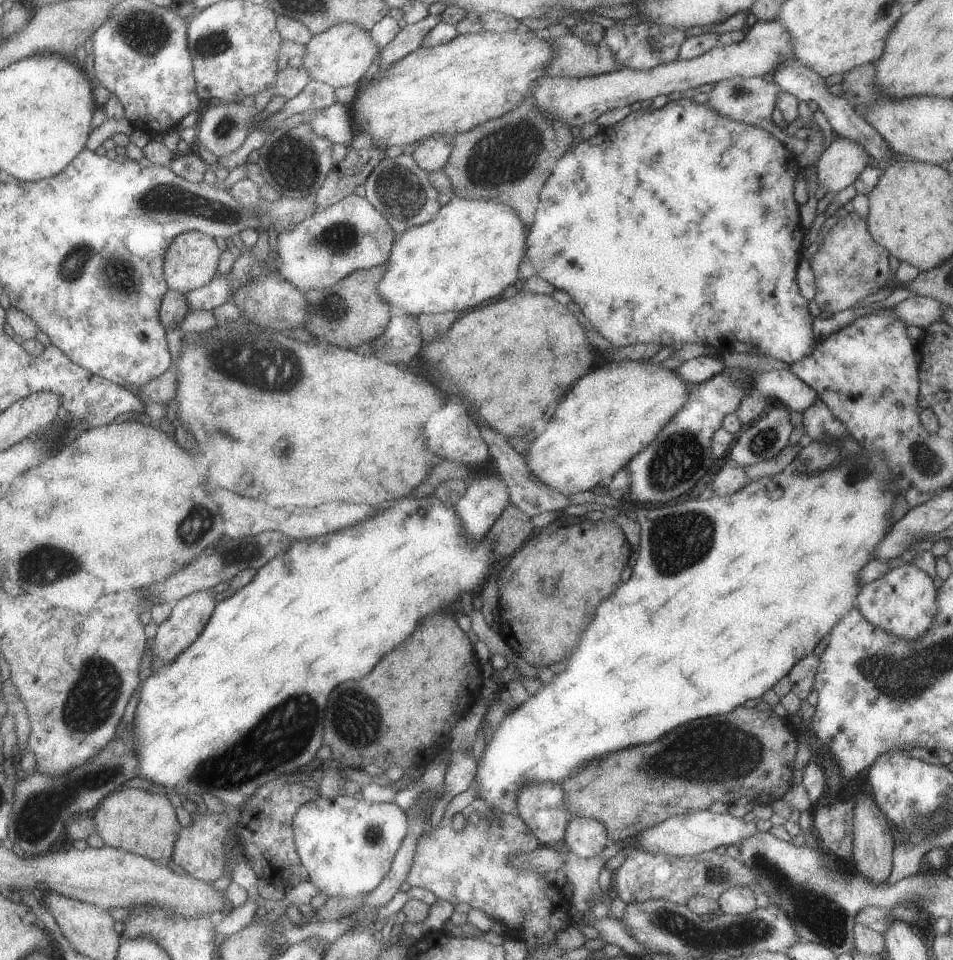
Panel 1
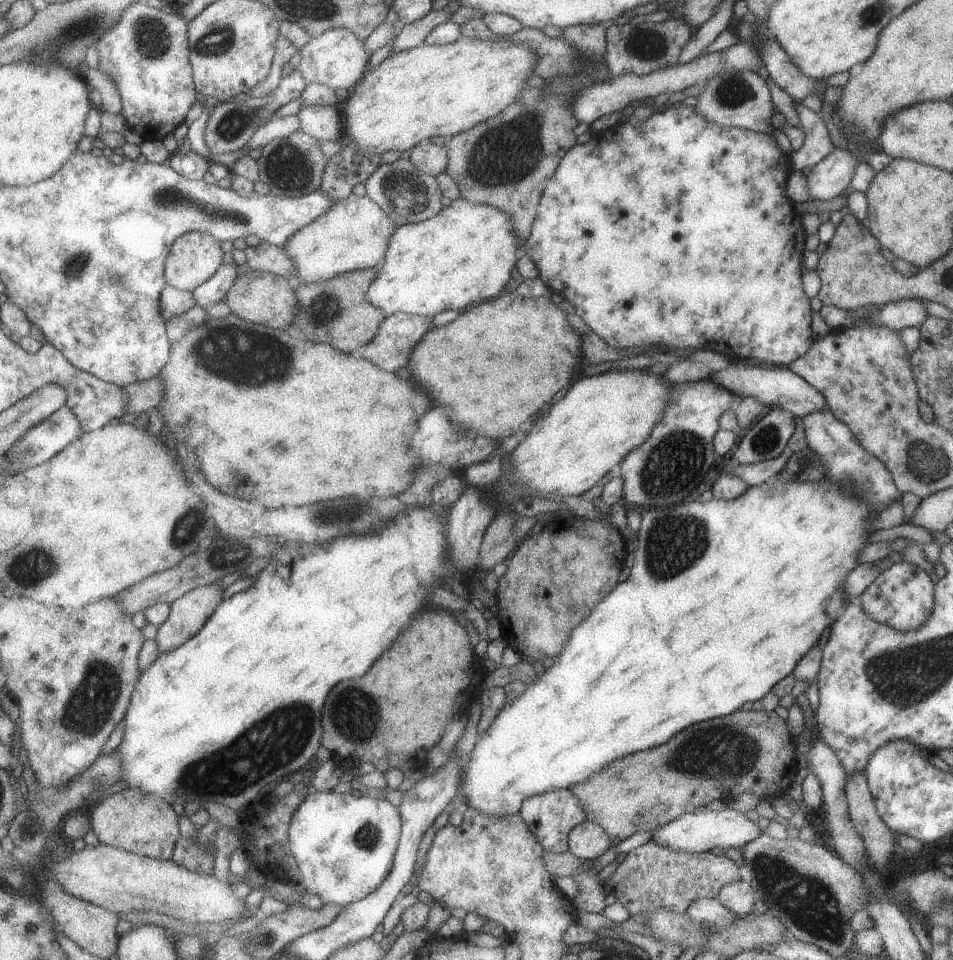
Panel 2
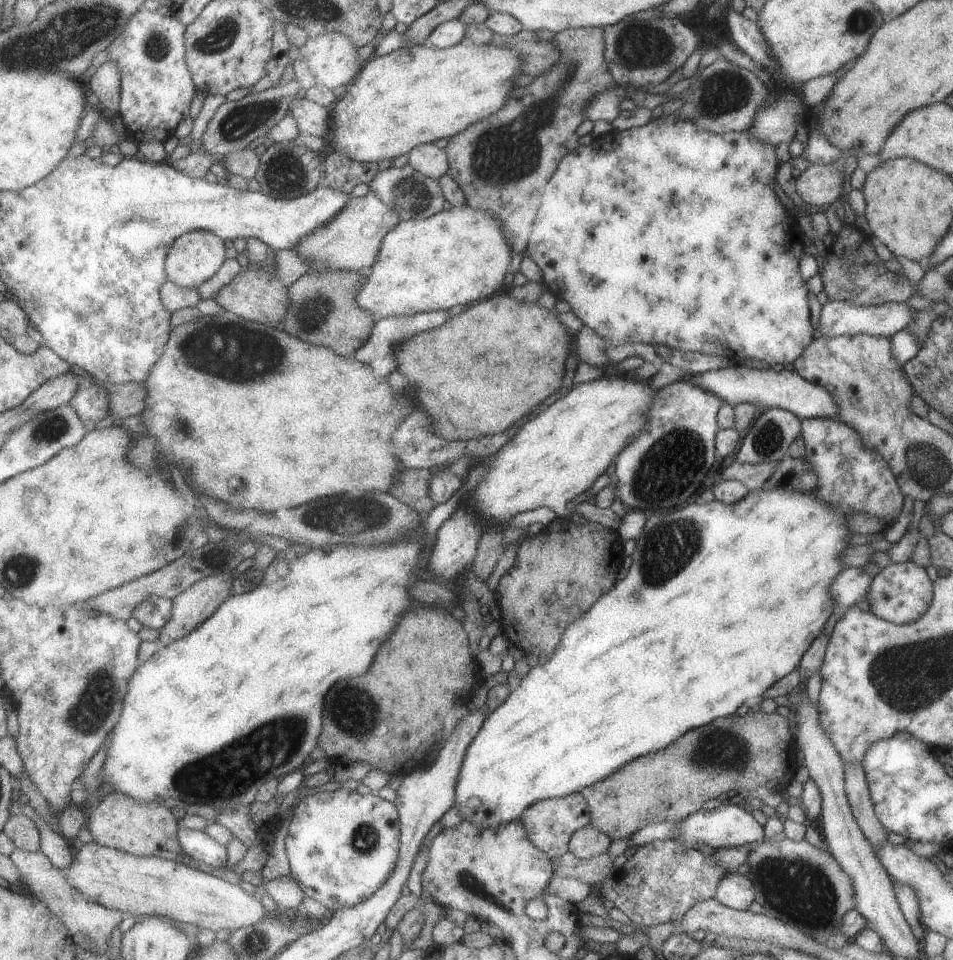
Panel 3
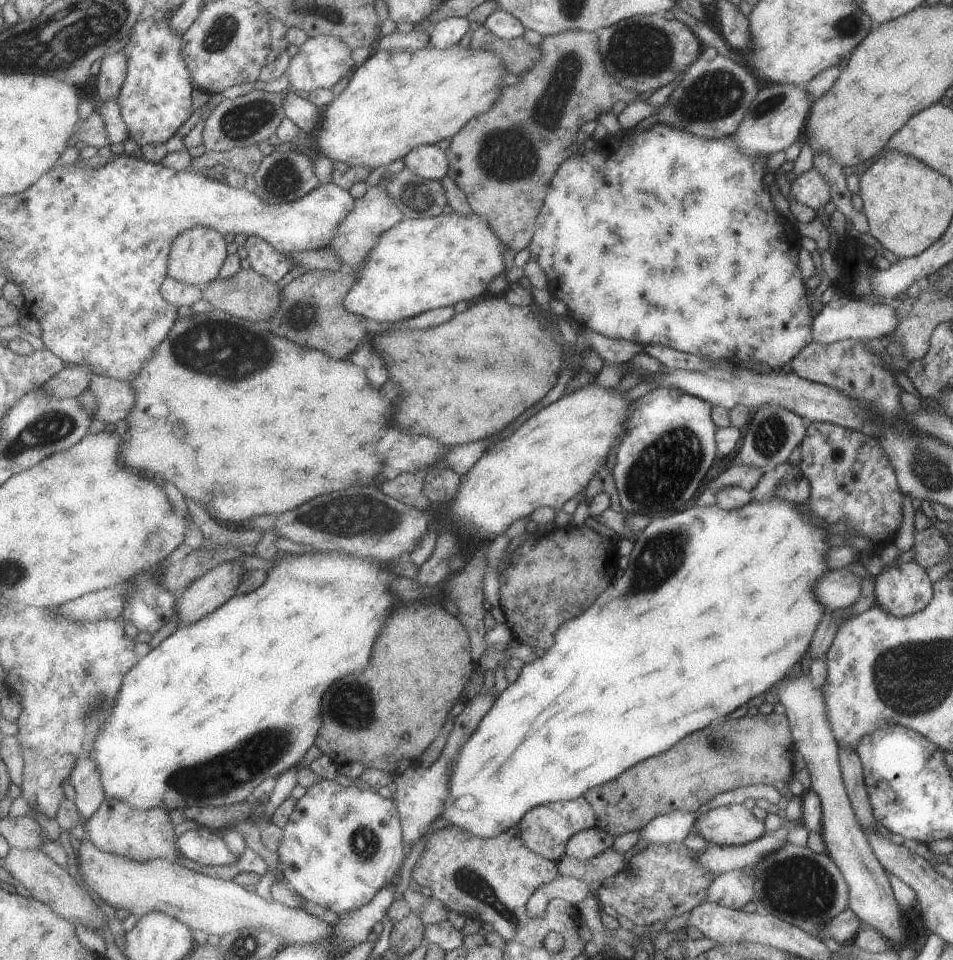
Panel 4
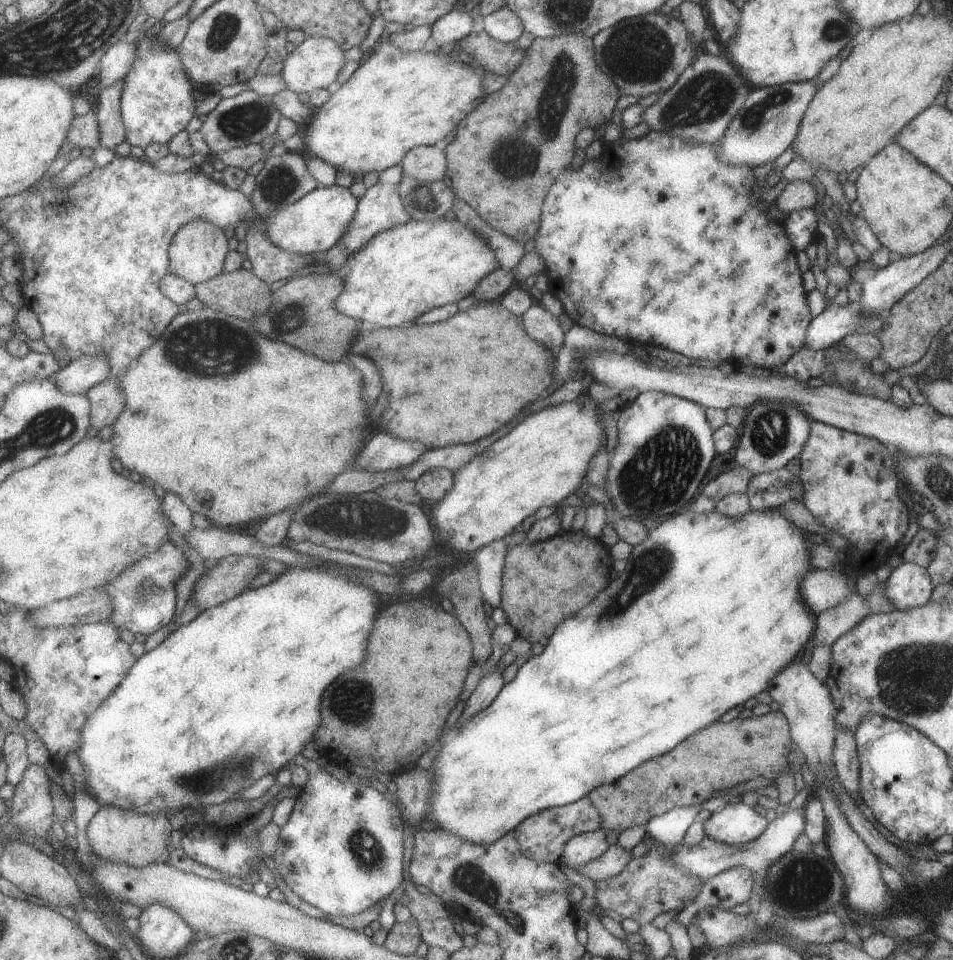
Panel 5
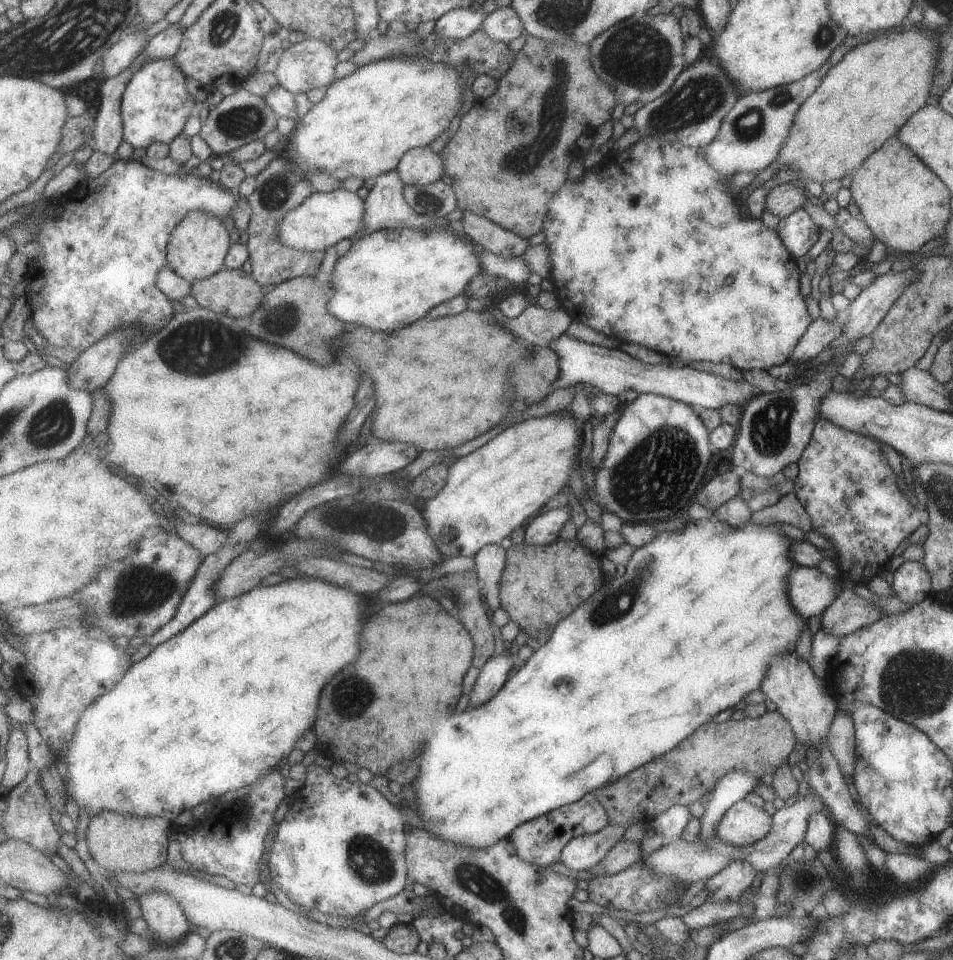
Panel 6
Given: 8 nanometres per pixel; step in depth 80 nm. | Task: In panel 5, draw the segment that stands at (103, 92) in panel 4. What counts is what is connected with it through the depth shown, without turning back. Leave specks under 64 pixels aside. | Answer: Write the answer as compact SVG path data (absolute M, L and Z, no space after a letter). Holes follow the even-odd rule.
M121 42L107 51L100 64L101 90L126 80L126 76L135 62L137 47L139 47L139 44Z

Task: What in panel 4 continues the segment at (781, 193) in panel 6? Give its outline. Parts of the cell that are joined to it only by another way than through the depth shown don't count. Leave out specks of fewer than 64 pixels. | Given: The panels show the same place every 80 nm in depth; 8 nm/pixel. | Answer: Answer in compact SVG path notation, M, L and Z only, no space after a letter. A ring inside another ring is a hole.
M815 167L798 174L793 181L786 184L785 194L816 211L823 208L830 199L829 185Z

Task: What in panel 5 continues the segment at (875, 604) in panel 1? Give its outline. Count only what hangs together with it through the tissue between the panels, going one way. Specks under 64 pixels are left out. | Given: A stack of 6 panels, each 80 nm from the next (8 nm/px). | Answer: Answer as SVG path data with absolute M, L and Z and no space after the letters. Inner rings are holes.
M902 561L882 583L881 593L898 611L920 607L933 596L930 576L917 562Z

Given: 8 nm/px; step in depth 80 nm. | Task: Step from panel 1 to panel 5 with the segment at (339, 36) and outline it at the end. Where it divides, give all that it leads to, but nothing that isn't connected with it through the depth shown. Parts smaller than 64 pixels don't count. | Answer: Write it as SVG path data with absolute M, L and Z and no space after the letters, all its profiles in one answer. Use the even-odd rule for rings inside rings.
M309 37L305 42L296 46L285 61L282 72L288 88L297 94L310 93L319 89L333 89L335 80L343 66L347 64L345 50L339 43L329 37Z

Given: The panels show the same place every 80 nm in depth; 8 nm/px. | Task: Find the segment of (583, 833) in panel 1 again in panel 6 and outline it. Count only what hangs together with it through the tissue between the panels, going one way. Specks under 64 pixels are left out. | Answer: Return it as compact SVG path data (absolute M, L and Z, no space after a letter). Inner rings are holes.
M607 823L596 833L572 838L562 849L560 862L576 873L590 870L617 841L621 840L625 829L623 825Z

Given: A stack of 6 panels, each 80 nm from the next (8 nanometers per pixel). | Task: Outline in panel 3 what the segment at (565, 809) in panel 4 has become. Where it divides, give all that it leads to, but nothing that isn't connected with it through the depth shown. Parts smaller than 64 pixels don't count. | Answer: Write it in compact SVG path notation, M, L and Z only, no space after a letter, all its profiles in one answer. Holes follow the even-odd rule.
M571 793L532 802L523 809L522 819L530 841L551 858L561 856L568 851L571 833L589 824L589 813L586 799L579 793Z

